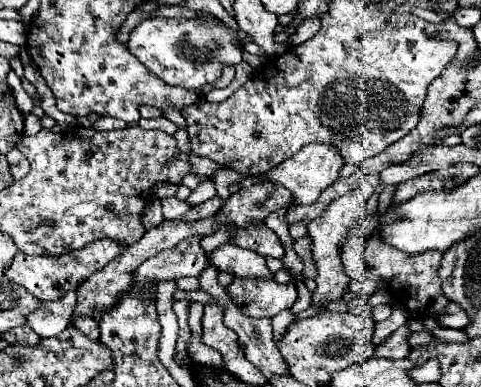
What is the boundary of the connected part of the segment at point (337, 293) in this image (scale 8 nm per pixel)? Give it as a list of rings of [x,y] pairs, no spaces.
[[[348,191],[342,197],[334,199],[320,217],[316,217],[308,223],[308,235],[312,237],[314,261],[316,261],[316,267],[318,267],[318,277],[316,277],[318,287],[312,293],[312,305],[324,307],[330,301],[340,299],[342,293],[348,289],[350,281],[346,281],[346,277],[342,277],[342,263],[338,261],[338,245],[340,245],[340,241],[346,239],[346,229],[364,215],[364,209],[366,209],[366,203],[360,197],[360,193],[358,191]]]

